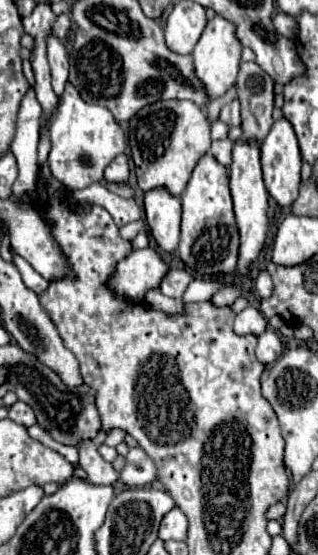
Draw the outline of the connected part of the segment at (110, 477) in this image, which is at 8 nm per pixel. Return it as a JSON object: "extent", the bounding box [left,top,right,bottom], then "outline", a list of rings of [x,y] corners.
{"extent":[80,431,118,485],"outline":[[[100,431],[94,439],[82,441],[80,445],[80,463],[82,469],[88,475],[90,483],[96,485],[112,485],[118,481],[118,471],[112,467],[112,463],[106,463],[100,453],[98,453],[98,445],[104,441],[104,433]]]}

